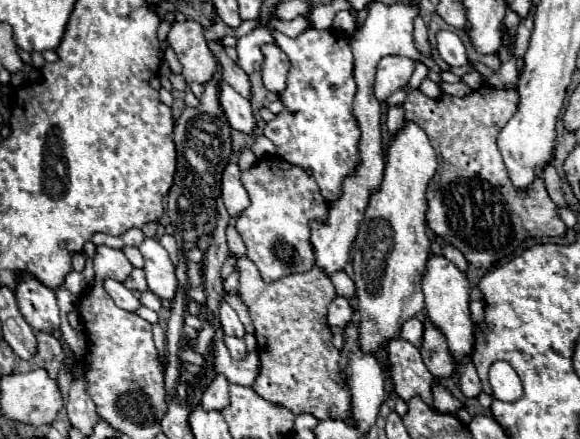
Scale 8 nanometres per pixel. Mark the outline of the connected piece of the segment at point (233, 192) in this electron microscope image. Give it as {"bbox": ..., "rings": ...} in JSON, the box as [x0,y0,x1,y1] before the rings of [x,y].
{"bbox":[221,163,249,215],"rings":[[[229,163],[223,171],[223,189],[221,189],[225,207],[231,215],[239,215],[243,209],[249,207],[249,195],[241,183],[241,169],[237,163]]]}

